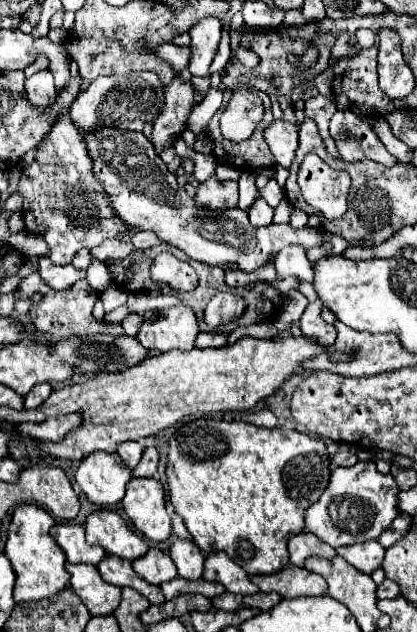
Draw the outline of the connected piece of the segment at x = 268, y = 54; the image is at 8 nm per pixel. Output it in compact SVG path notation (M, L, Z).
M245 27L245 33L243 33L243 39L241 43L249 49L253 49L259 57L261 57L261 63L255 67L255 69L247 69L243 67L235 57L231 57L231 61L225 65L225 71L223 71L223 83L227 89L233 89L237 85L247 85L247 87L255 87L263 93L267 93L269 97L279 97L279 95L291 95L291 89L305 83L305 81L311 81L311 77L315 77L319 71L325 71L327 63L329 63L329 57L331 57L331 47L335 43L335 35L317 35L315 37L315 47L317 47L317 61L313 67L295 67L295 65L289 65L287 61L287 51L293 51L297 55L303 55L307 51L307 43L303 41L295 41L295 43L283 43L283 39L279 39L279 35L267 35L267 31L259 33L259 31L251 31Z

